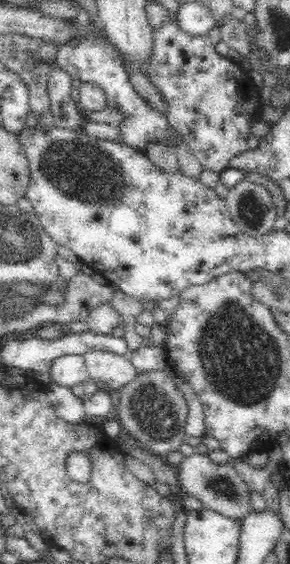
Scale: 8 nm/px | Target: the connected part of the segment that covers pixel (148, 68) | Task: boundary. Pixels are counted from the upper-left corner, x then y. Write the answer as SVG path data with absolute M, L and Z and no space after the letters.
M173 16L170 17L170 21L166 21L166 25L162 25L160 29L156 29L152 34L152 41L149 50L145 53L143 60L132 60L128 57L125 57L123 53L114 51L114 61L119 61L119 64L122 65L127 71L132 71L136 69L137 71L144 72L144 75L150 80L153 87L157 91L157 95L160 96L161 103L165 105L165 114L170 122L170 125L180 133L183 137L183 140L188 145L188 148L191 150L194 156L197 157L197 160L201 163L201 166L208 171L213 171L214 173L223 173L226 169L230 168L230 161L240 155L240 153L247 150L247 143L250 138L254 138L254 125L258 123L261 119L261 114L263 111L262 95L260 94L260 89L254 84L252 76L250 76L250 71L244 69L242 65L234 63L232 59L228 59L227 56L220 55L218 51L214 48L215 45L210 40L210 36L193 36L192 34L180 31L178 26L173 21Z

